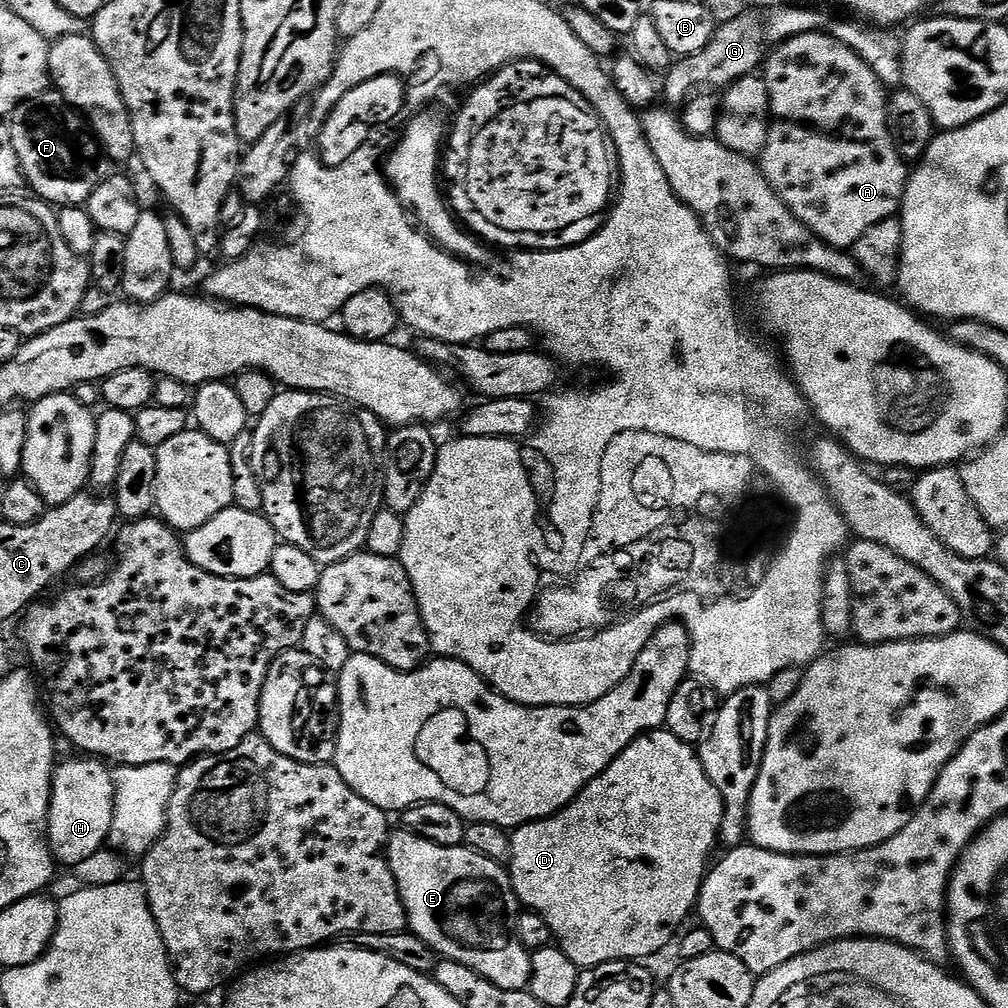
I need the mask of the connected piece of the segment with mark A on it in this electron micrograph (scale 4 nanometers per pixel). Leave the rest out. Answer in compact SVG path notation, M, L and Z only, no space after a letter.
M827 31L798 34L794 38L790 38L785 44L777 44L768 53L762 65L762 78L766 82L768 97L770 98L770 127L766 146L758 157L760 173L764 175L766 182L770 182L774 194L778 194L778 198L782 198L786 207L819 240L826 241L832 248L851 249L852 244L858 242L858 238L862 238L862 234L866 234L866 230L870 230L870 226L874 226L883 220L891 220L899 213L900 205L904 202L904 191L908 185L910 168L900 156L900 152L896 148L896 140L892 137L892 128L888 125L890 96L886 91L886 86L874 74L874 70L870 70L870 66L866 66L866 62L862 62L862 58L858 58L858 54L854 54L854 50L850 50L850 46L838 42Z

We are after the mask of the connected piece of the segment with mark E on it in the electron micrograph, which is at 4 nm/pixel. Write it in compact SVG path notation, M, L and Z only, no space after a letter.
M399 831L389 835L386 855L408 915L410 931L434 949L437 957L470 966L470 970L482 974L482 978L502 990L525 991L532 983L532 957L520 941L519 922L512 917L522 912L522 905L512 891L512 878L505 865L495 864L467 846L443 848L413 832Z

